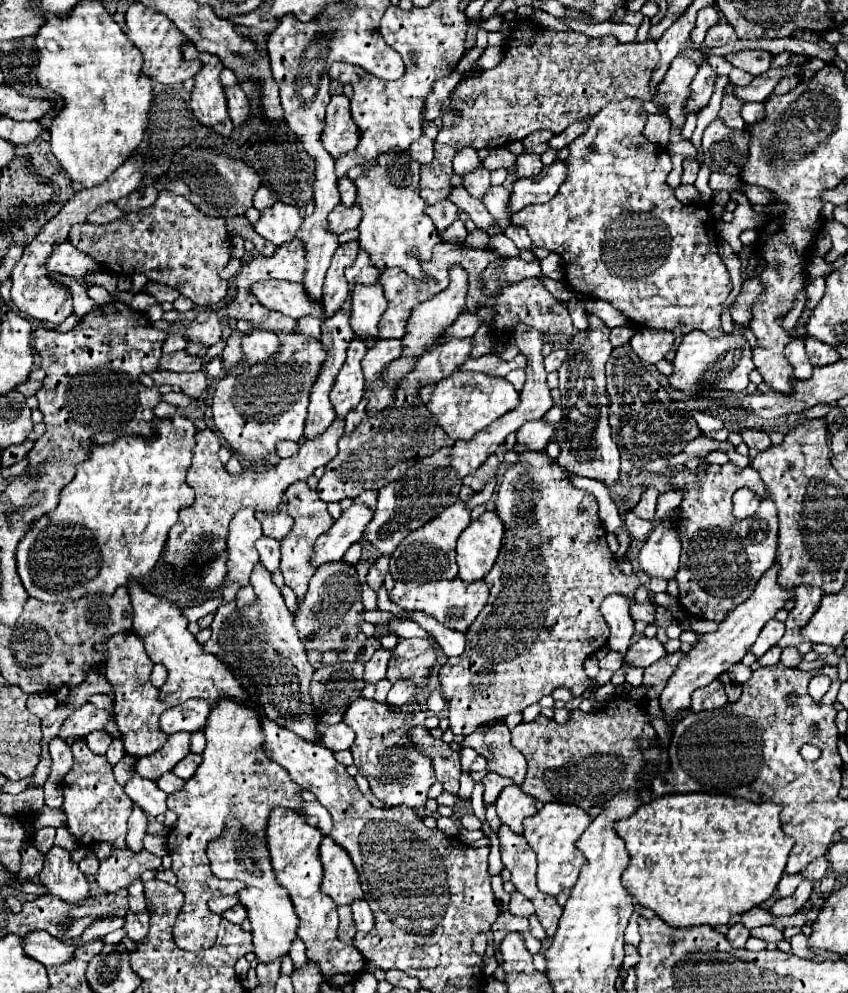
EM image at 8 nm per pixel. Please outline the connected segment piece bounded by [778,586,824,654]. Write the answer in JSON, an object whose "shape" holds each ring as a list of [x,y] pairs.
{"shape":[[[800,586],[796,588],[796,598],[794,598],[794,610],[790,612],[788,620],[786,620],[786,634],[784,638],[778,642],[780,648],[786,646],[794,646],[800,654],[806,654],[812,650],[812,644],[806,642],[800,634],[802,626],[808,624],[808,620],[814,616],[814,612],[820,606],[822,600],[822,590],[820,588],[808,588],[808,586]]]}

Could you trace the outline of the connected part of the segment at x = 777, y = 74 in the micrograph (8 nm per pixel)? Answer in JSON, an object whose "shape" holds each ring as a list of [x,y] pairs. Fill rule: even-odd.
{"shape":[[[786,66],[786,68],[778,68],[778,70],[770,68],[764,74],[756,76],[748,86],[730,84],[732,94],[736,94],[736,98],[740,98],[744,102],[764,102],[772,94],[774,86],[780,82],[780,78],[784,74],[788,76],[788,74],[796,74],[796,72],[800,72],[800,68],[796,68],[796,66]]]}

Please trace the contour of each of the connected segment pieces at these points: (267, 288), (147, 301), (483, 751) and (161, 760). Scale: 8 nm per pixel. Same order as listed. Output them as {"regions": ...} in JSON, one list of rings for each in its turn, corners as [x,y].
{"regions":[[[[260,280],[252,284],[252,294],[256,296],[256,300],[260,300],[262,306],[282,312],[284,316],[290,316],[294,320],[302,318],[304,314],[324,318],[322,304],[310,302],[302,284],[284,280]]],[[[138,292],[134,298],[132,298],[132,302],[130,302],[130,308],[134,308],[136,312],[144,312],[150,304],[156,304],[156,300],[154,300],[154,296],[148,296],[148,294],[142,294],[142,292]]],[[[504,720],[482,724],[476,732],[468,734],[460,746],[474,748],[480,756],[484,756],[488,762],[486,772],[508,776],[518,786],[524,782],[526,758],[510,744],[510,730]]],[[[180,732],[168,736],[168,742],[156,754],[148,754],[148,758],[138,758],[136,772],[144,778],[160,778],[164,772],[170,772],[186,754],[190,752],[190,734]]]]}

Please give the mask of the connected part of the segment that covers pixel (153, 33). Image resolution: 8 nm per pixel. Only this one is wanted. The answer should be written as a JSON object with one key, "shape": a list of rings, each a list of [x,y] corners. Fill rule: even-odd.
{"shape":[[[136,2],[126,10],[126,30],[124,30],[124,34],[128,36],[128,40],[134,42],[134,46],[144,56],[144,66],[142,66],[144,76],[148,76],[148,78],[152,78],[160,84],[166,84],[166,86],[182,84],[184,80],[194,78],[196,72],[202,66],[200,60],[186,62],[182,58],[182,38],[184,38],[184,34],[180,30],[176,30],[174,22],[168,20],[164,14],[160,14],[156,10],[146,8],[144,4]]]}

